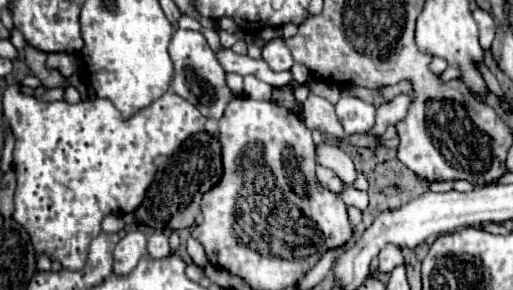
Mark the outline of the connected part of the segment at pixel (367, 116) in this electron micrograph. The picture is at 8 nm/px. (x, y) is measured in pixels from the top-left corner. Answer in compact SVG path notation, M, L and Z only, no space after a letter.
M341 95L335 109L337 109L337 117L339 117L347 135L353 135L353 133L369 135L371 133L371 127L375 125L377 107L361 101L353 95Z

